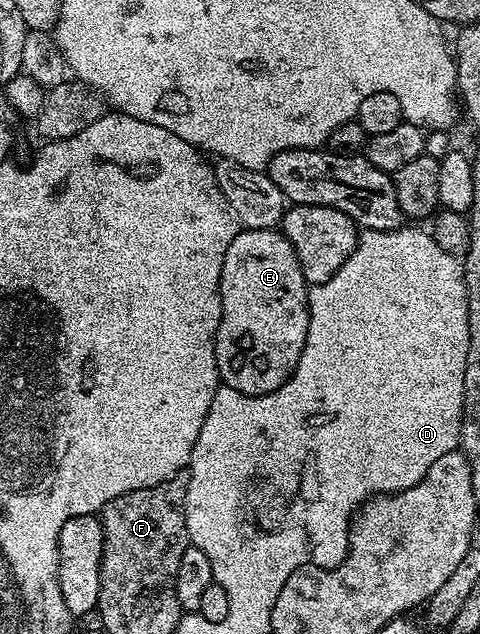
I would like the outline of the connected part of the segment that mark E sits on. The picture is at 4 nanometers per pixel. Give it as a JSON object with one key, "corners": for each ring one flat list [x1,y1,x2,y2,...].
{"corners":[[243,230,221,264,219,295,223,319,215,333,215,359,222,385,242,394,268,394,285,384,297,368,299,351,307,344,307,292,309,284,299,273,293,244,283,233,270,230]]}

